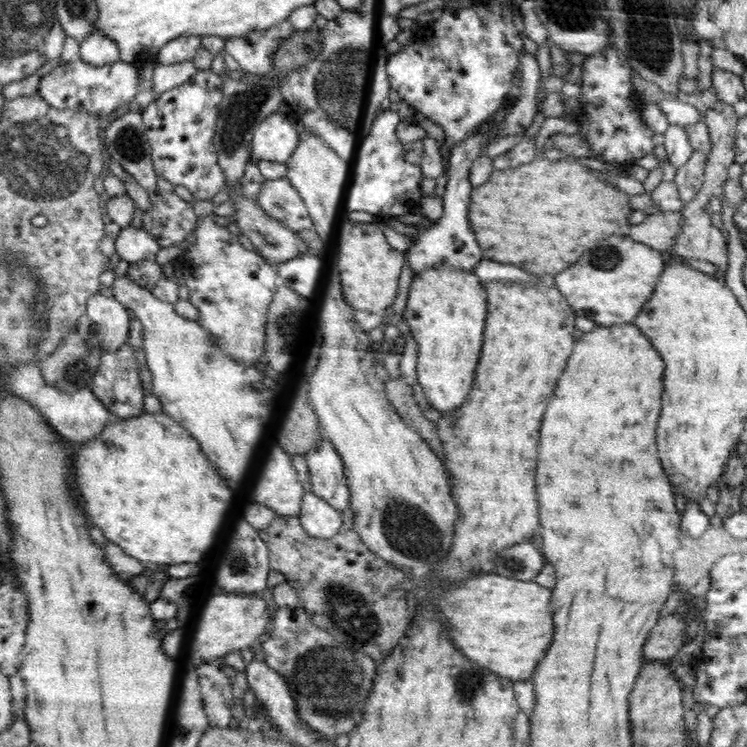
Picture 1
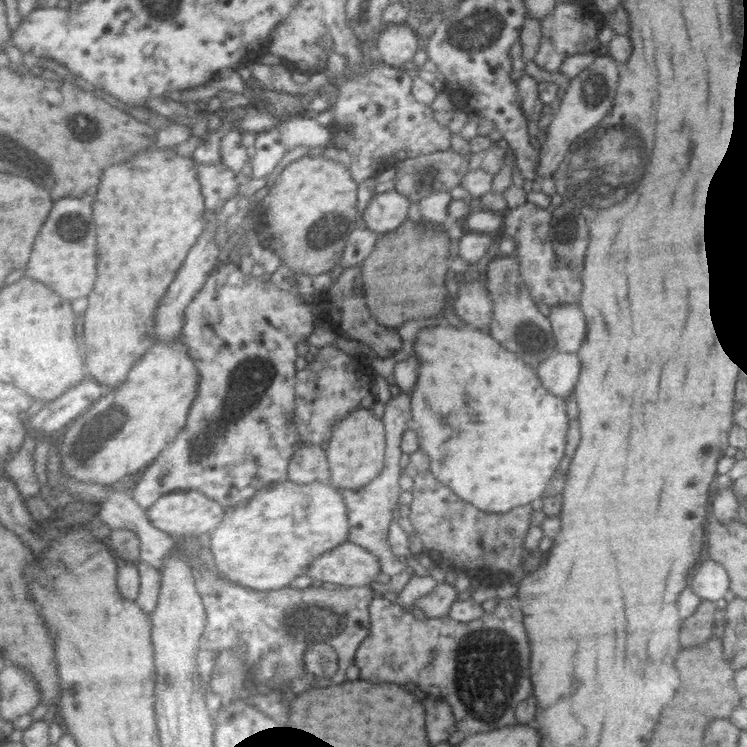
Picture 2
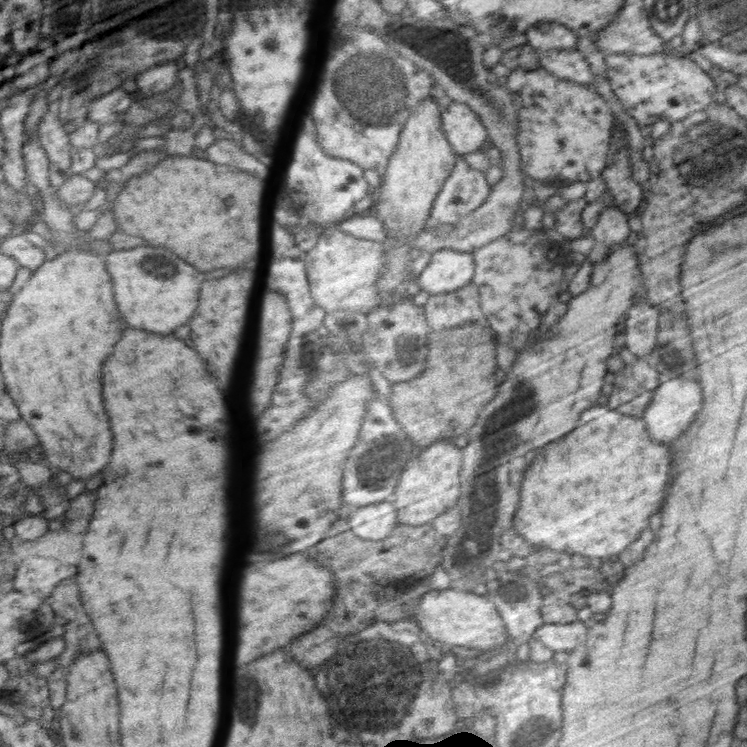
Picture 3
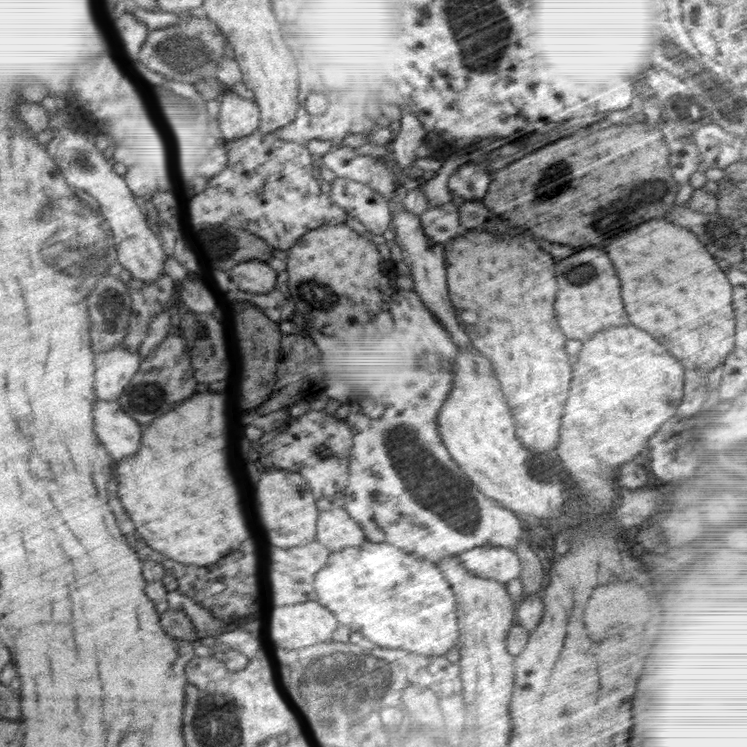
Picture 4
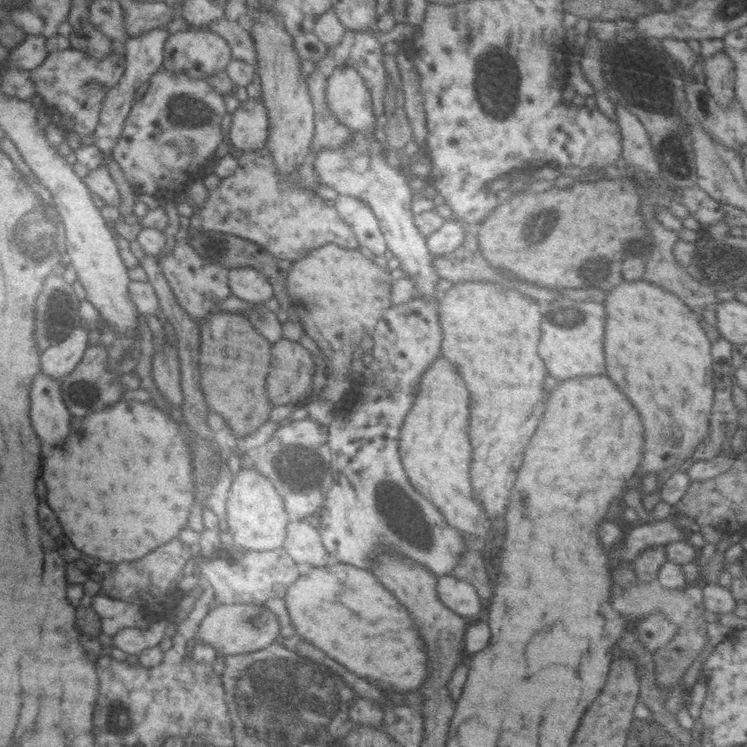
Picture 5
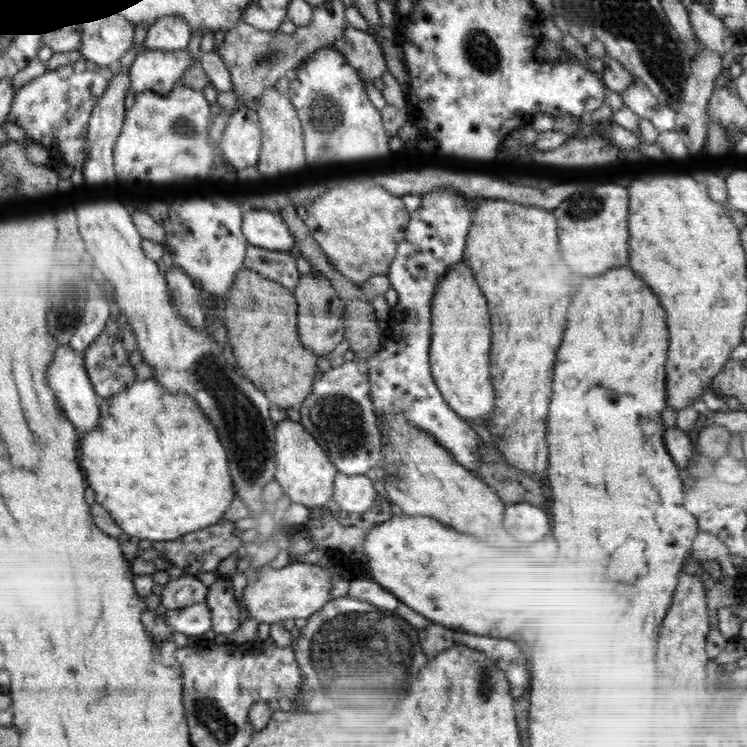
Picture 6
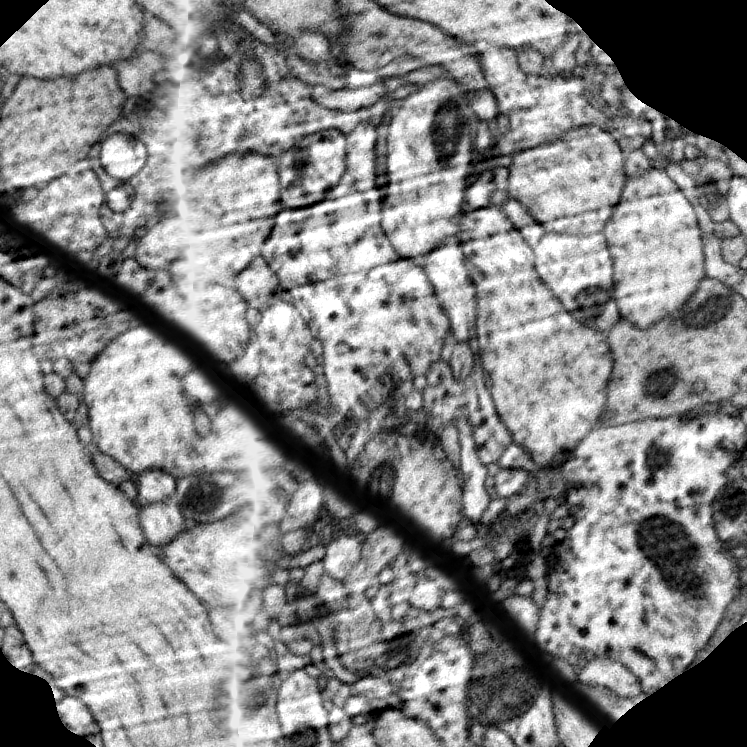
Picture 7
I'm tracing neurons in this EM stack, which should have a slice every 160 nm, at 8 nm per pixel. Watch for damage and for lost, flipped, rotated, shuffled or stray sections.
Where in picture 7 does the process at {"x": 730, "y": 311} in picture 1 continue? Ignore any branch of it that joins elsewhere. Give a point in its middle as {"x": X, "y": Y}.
{"x": 655, "y": 241}

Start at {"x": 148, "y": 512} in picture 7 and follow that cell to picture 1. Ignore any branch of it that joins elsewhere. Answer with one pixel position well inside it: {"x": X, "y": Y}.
{"x": 109, "y": 316}

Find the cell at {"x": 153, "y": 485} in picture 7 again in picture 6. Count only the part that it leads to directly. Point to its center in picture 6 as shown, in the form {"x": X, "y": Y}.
{"x": 66, "y": 377}

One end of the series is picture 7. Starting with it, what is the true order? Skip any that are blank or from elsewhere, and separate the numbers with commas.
7, 2, 4, 5, 6, 3, 1

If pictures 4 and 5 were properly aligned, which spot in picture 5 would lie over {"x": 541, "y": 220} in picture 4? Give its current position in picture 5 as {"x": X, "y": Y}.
{"x": 532, "y": 259}

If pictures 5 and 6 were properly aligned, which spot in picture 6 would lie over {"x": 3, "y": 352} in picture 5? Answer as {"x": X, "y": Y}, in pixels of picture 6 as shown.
{"x": 30, "y": 341}

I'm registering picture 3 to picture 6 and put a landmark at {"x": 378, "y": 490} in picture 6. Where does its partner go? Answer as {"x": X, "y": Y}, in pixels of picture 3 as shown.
{"x": 337, "y": 518}

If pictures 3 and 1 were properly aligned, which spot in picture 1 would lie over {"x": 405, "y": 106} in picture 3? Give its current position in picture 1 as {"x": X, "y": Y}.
{"x": 325, "y": 113}

